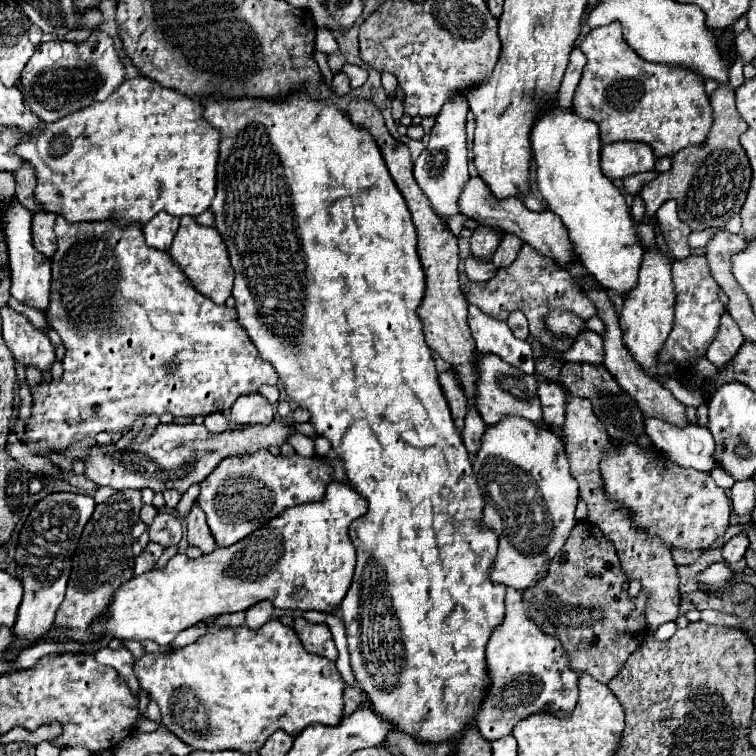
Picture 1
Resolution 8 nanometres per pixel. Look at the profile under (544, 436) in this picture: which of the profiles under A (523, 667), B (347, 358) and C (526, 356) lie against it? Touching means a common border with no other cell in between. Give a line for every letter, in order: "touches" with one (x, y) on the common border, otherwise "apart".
A: touches (514, 588)
B: touches (487, 526)
C: apart

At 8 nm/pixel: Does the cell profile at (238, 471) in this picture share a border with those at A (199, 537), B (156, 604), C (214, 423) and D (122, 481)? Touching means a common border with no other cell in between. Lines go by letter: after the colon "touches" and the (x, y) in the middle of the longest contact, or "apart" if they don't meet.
A: touches (207, 523)
B: touches (278, 515)
C: apart
D: touches (232, 455)

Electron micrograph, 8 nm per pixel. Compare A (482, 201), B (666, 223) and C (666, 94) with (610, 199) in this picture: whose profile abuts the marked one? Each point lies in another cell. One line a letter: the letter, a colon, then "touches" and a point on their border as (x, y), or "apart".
A: touches (564, 226)
B: apart
C: touches (591, 121)

